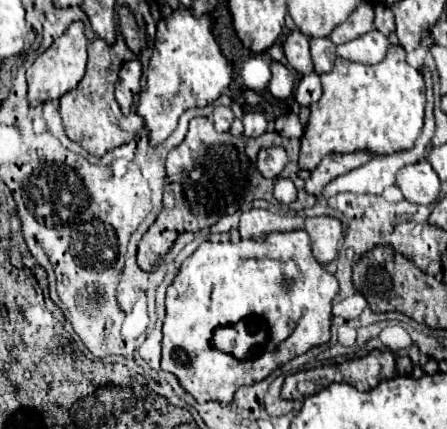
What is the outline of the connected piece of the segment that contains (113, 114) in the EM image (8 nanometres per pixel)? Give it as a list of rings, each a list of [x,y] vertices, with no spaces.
[[[96,37],[88,45],[86,75],[78,83],[76,91],[72,89],[66,95],[62,95],[62,99],[60,99],[60,115],[64,121],[66,135],[72,141],[80,143],[90,155],[102,157],[110,149],[130,143],[140,129],[144,127],[144,119],[140,115],[131,112],[128,117],[124,117],[118,103],[114,101],[114,83],[118,79],[118,71],[120,71],[124,61],[134,59],[134,57],[136,55],[128,49],[128,45],[124,41],[118,41],[118,37],[112,45],[106,43],[104,39]]]

